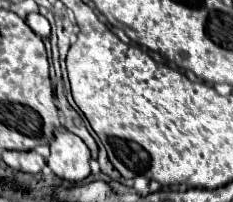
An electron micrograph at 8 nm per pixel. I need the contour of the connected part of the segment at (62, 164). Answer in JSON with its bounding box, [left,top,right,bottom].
[47,131,91,183]

